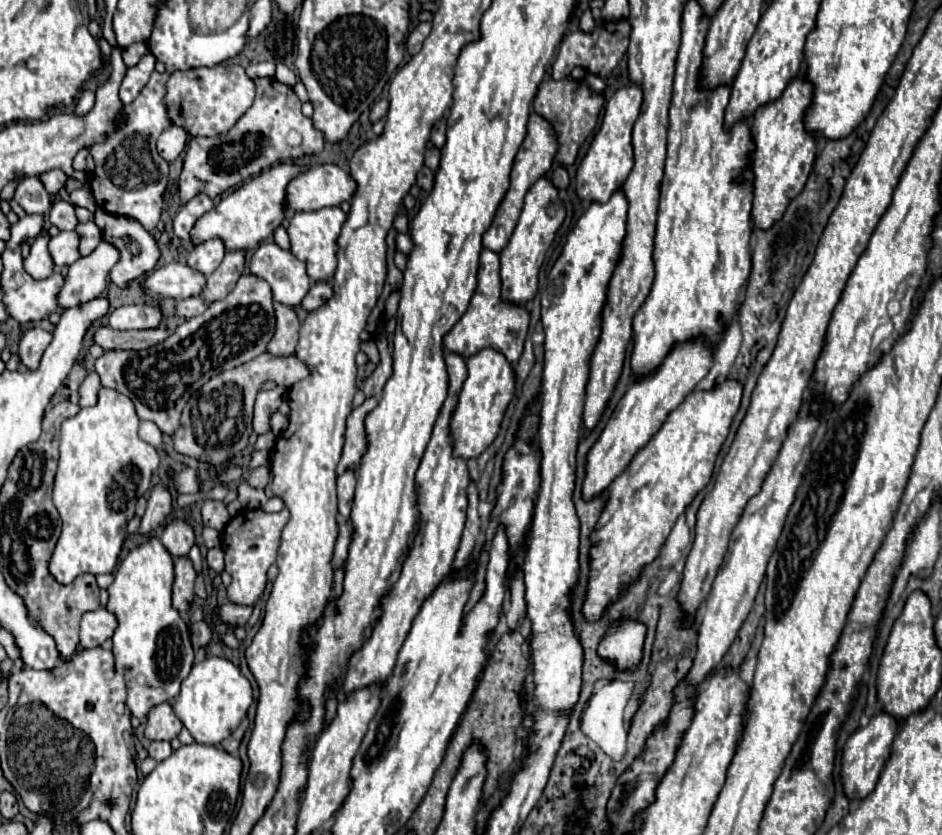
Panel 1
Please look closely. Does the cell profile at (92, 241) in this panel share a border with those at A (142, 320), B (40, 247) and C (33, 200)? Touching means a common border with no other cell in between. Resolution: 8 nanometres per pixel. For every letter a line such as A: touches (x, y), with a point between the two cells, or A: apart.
A: apart
B: apart
C: apart

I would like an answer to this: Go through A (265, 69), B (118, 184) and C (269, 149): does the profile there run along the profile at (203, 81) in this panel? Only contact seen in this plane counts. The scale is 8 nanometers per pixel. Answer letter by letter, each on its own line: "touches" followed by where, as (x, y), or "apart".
A: touches (247, 74)
B: touches (163, 101)
C: touches (237, 119)

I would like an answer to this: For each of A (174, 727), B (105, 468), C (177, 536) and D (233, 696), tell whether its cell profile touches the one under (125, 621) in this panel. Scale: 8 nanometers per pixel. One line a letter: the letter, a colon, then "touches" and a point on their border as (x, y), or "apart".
A: touches (154, 706)
B: touches (117, 563)
C: touches (165, 548)
D: touches (182, 680)

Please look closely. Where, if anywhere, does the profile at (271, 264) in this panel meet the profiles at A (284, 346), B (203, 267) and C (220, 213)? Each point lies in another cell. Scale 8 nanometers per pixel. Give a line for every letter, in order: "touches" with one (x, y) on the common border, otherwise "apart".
A: touches (283, 304)
B: apart
C: touches (258, 246)

